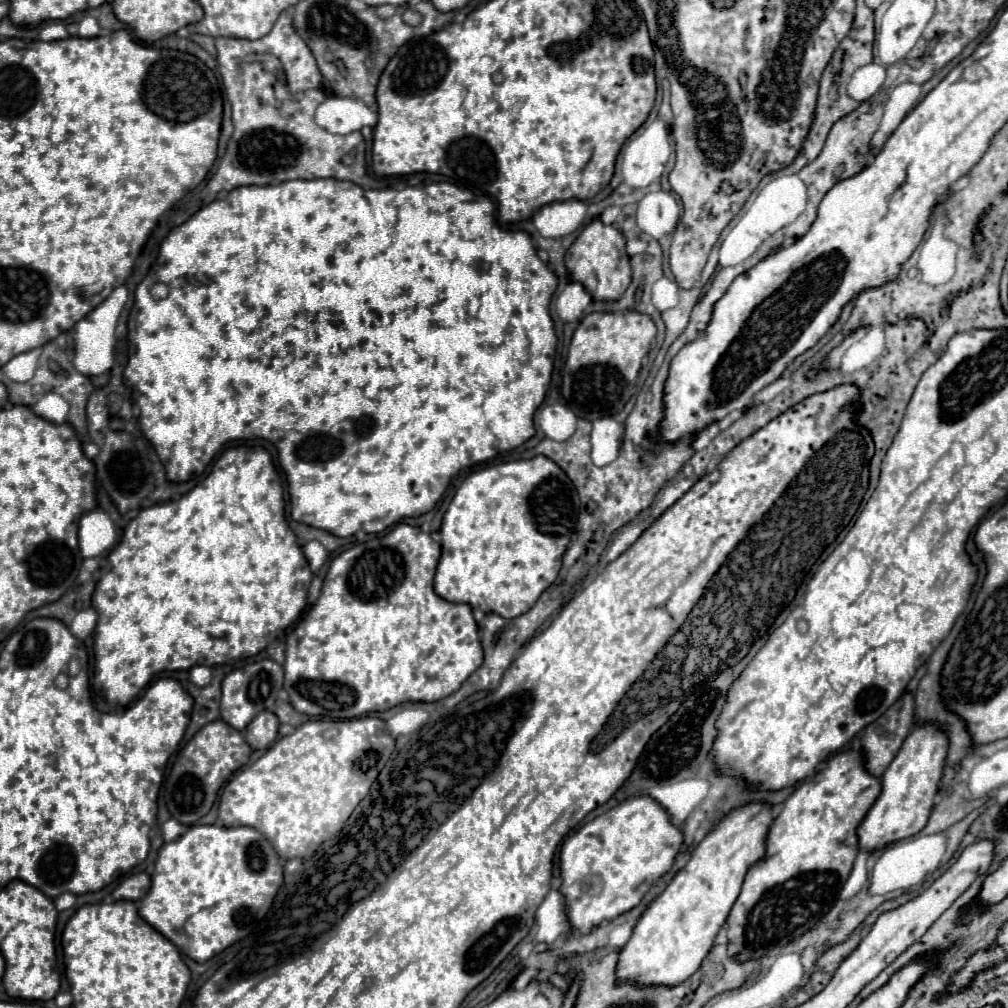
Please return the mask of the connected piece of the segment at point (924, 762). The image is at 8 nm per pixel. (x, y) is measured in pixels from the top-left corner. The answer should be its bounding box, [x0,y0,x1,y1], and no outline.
[856,724,948,852]

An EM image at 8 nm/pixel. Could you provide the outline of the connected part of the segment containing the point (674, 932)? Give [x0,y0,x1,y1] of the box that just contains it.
[616,804,774,986]

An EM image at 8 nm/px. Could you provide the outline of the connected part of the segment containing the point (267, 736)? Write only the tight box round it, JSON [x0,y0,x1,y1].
[244,712,278,750]

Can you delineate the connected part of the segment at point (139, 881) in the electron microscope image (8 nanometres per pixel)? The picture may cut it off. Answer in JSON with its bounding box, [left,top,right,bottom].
[112,872,150,902]

